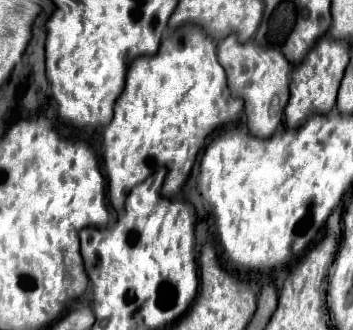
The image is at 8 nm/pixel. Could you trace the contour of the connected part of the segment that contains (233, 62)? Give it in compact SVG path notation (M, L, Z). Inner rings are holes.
M236 34L218 42L218 62L224 66L228 76L228 88L234 96L244 100L246 124L252 134L258 138L268 138L282 124L284 106L288 102L288 84L292 64L280 50L264 48L254 40L238 42Z

